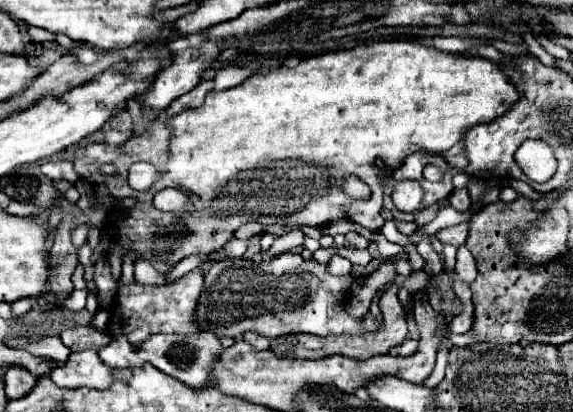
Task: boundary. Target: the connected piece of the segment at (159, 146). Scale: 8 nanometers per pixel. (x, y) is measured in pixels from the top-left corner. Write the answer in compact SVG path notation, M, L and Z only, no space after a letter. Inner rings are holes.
M384 40L384 42L371 42L360 44L350 49L338 50L338 52L326 52L326 54L318 54L312 58L302 60L296 68L276 68L270 70L266 74L252 74L250 78L246 78L242 84L224 90L224 92L208 92L204 104L200 108L194 110L184 110L180 114L174 116L174 120L170 122L160 122L154 120L148 128L148 132L144 136L132 136L126 144L124 144L124 152L122 146L108 146L108 144L88 144L76 150L76 158L74 158L74 170L80 178L86 178L90 184L102 184L102 180L106 178L100 168L104 164L112 164L116 166L116 172L120 172L114 180L110 180L110 194L114 198L124 198L124 196L132 196L136 200L140 200L140 204L132 210L112 210L110 220L114 222L116 228L116 238L120 242L124 242L128 246L128 250L138 252L142 258L150 260L158 272L168 272L178 260L190 256L190 254L210 254L218 248L222 248L234 234L236 228L240 228L246 222L260 222L262 226L274 226L274 224L304 224L304 226L324 226L326 222L334 222L334 220L342 220L348 218L356 224L362 224L368 230L380 230L384 224L384 218L380 216L382 210L382 198L384 198L384 182L382 182L382 170L378 174L378 166L376 166L376 158L380 158L384 162L384 166L394 166L394 170L398 170L402 166L402 162L406 160L406 156L410 156L416 150L422 152L430 152L430 154L442 154L446 150L450 150L456 142L460 142L464 138L464 134L468 132L468 128L476 126L476 124L484 124L484 122L492 122L496 118L500 118L506 110L510 110L516 100L520 98L516 86L510 82L508 74L494 62L480 58L480 56L466 56L466 54L450 54L450 52L440 52L436 48L428 48L422 46L414 40ZM144 160L150 162L158 168L158 172L162 174L160 180L146 192L136 192L128 186L128 168L130 164ZM346 174L354 174L360 176L362 182L366 182L372 190L372 196L366 200L356 200L350 198L344 190L344 176ZM162 188L178 188L182 192L186 192L194 204L194 214L172 214L172 212L160 212L154 208L152 198L156 192L160 192Z

